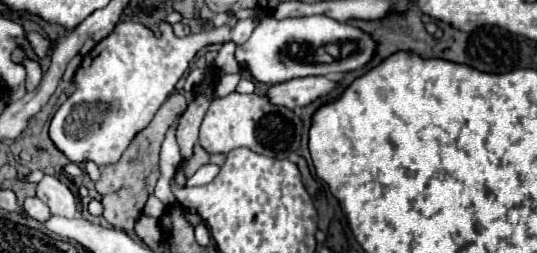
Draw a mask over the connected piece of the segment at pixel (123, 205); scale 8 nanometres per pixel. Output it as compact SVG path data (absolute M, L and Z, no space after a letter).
M171 94L165 104L157 110L155 118L151 120L151 124L147 128L143 128L131 142L129 150L127 150L127 164L109 164L101 170L99 180L95 182L97 192L103 196L103 216L109 224L113 224L115 228L125 230L129 236L133 236L133 226L137 222L137 218L141 216L141 210L147 202L147 198L153 194L153 186L157 182L157 164L159 164L159 148L161 142L165 138L165 132L169 130L169 126L183 114L183 110L187 108L187 100L183 94Z

